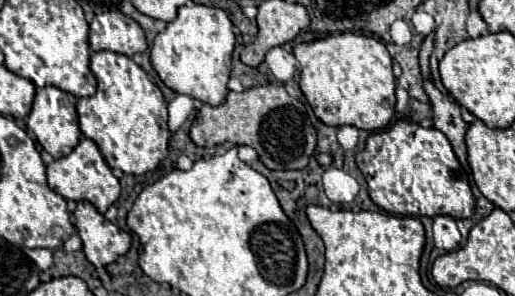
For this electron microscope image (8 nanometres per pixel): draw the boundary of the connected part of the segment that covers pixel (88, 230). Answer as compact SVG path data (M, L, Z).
M78 202L74 220L76 232L84 244L82 250L88 262L92 262L96 268L104 268L128 252L132 244L130 234L108 222L90 202Z

